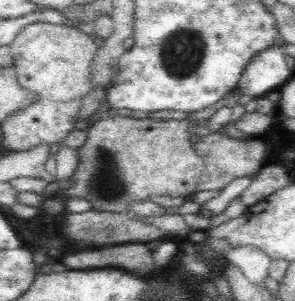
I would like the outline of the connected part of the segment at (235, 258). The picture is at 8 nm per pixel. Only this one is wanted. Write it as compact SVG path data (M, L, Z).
M250 245L234 247L225 256L228 262L238 265L252 283L263 284L264 277L269 274L269 258Z

